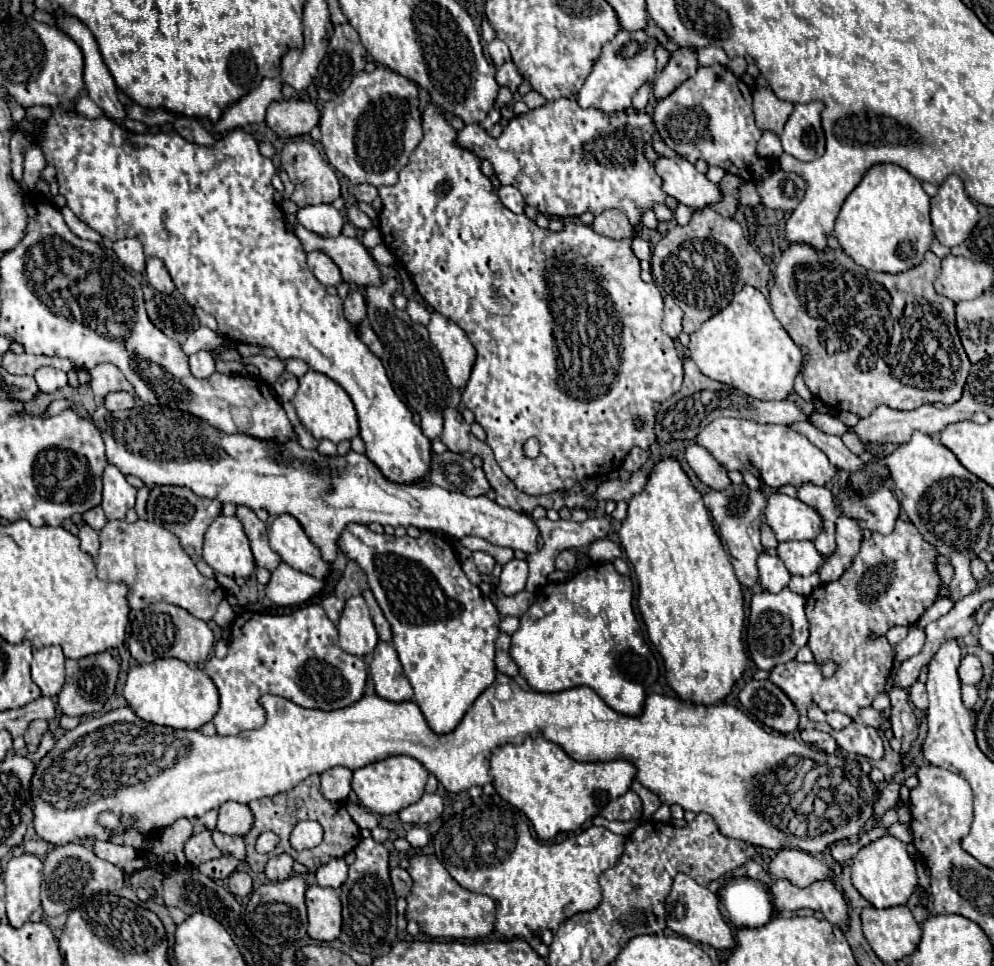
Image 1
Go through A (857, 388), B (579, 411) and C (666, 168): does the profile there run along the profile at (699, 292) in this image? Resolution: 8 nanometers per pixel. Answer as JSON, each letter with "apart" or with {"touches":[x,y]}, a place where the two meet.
{"A":{"touches":[771,276]},"B":{"touches":[658,287]},"C":{"touches":[701,209]}}

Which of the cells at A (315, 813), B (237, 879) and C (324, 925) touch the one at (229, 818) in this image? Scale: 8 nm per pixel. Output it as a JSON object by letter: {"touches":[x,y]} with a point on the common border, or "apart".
{"A":{"touches":[253,820]},"B":"apart","C":"apart"}

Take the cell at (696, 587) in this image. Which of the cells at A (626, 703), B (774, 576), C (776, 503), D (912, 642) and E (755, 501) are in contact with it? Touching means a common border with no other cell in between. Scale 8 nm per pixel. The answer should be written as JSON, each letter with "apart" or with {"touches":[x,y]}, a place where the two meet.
{"A":{"touches":[652,647]},"B":"apart","C":"apart","D":"apart","E":{"touches":[734,571]}}

